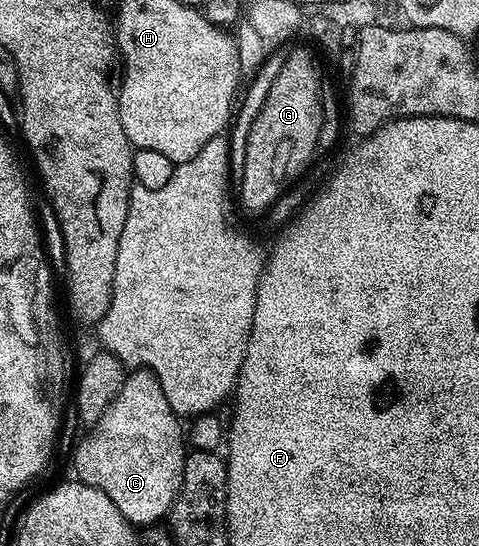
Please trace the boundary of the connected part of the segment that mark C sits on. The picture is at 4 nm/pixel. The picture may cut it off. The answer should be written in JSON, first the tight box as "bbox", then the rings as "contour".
{"bbox":[74,368,189,528],"contour":[[[146,368],[132,369],[124,377],[121,392],[117,392],[109,408],[105,408],[103,415],[88,429],[91,431],[76,444],[74,477],[105,492],[105,496],[117,504],[117,512],[131,521],[132,526],[146,528],[162,523],[171,513],[181,484],[183,461],[189,453],[185,445],[185,426],[179,422],[182,422],[180,415],[169,408],[169,400],[165,400],[165,392],[154,372]]]}

